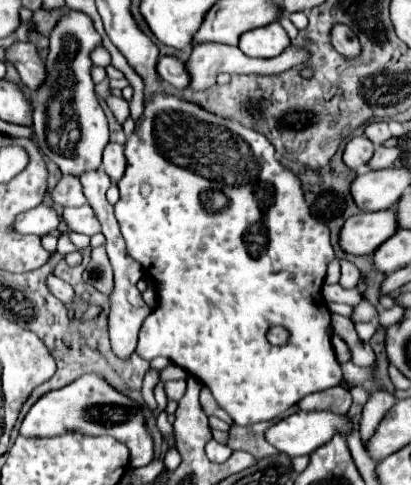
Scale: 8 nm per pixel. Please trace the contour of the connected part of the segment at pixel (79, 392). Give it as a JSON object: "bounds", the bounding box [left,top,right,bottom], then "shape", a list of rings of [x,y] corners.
{"bounds":[19,376,153,466],"shape":[[[83,376],[59,390],[43,394],[27,412],[19,434],[25,438],[61,436],[81,432],[85,436],[113,436],[129,448],[129,466],[147,466],[153,460],[153,440],[145,428],[141,406],[113,390],[101,376]]]}

